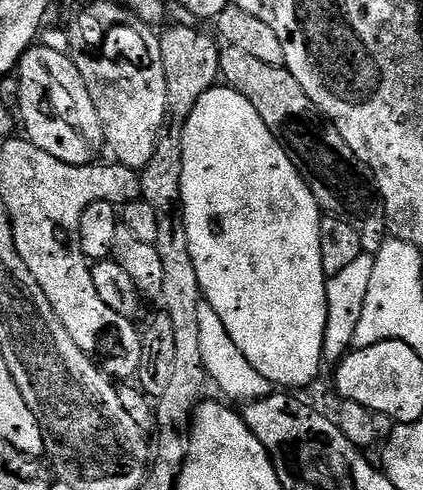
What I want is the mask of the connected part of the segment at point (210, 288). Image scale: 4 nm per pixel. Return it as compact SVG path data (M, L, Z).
M226 86L210 88L201 94L197 106L193 106L193 114L189 114L189 122L185 122L183 135L183 157L181 158L181 202L183 203L183 225L189 238L189 254L193 258L193 267L197 270L197 282L203 292L203 299L213 310L217 310L217 318L221 318L225 330L229 330L229 338L233 338L237 350L245 354L249 366L261 374L279 390L299 390L311 384L319 376L319 367L324 367L323 343L325 342L325 322L327 321L327 282L328 277L321 266L321 205L311 192L311 187L304 182L302 174L295 169L286 148L261 122L261 114L253 110L253 102L245 98L237 90Z

